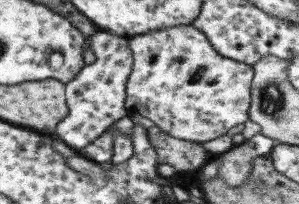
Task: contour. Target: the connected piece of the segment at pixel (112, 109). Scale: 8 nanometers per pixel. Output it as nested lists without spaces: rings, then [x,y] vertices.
[[[101,29],[95,30],[89,36],[89,49],[95,55],[95,60],[83,64],[75,78],[65,84],[64,99],[68,112],[55,126],[52,137],[61,139],[67,147],[77,151],[99,137],[114,121],[126,116],[125,82],[133,61],[131,48],[127,43],[127,37]]]

